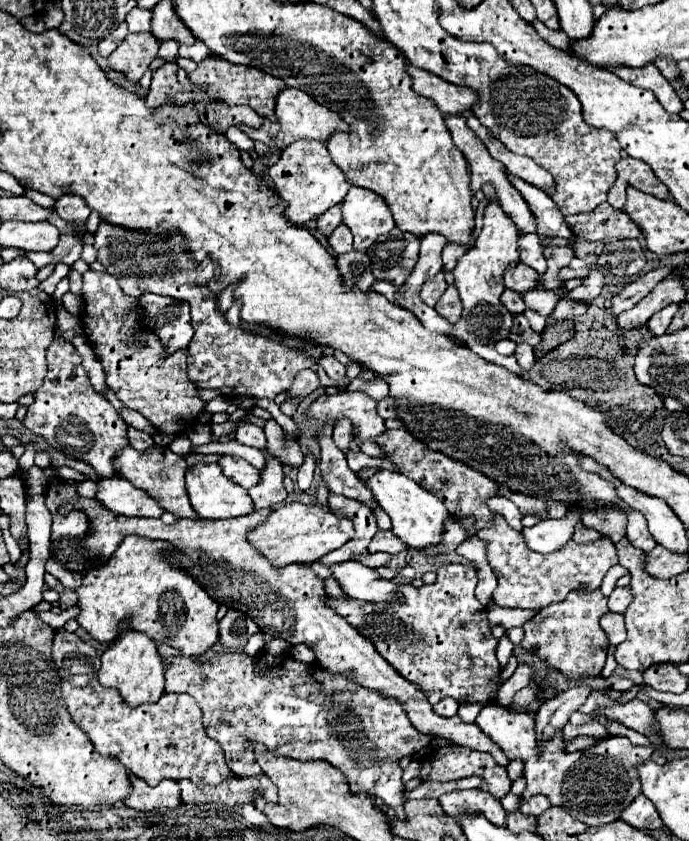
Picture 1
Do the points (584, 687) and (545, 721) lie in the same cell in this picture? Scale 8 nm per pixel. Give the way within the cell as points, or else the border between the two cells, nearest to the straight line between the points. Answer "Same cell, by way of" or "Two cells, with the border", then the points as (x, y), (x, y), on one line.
Same cell, by way of (552, 707), (545, 720)

